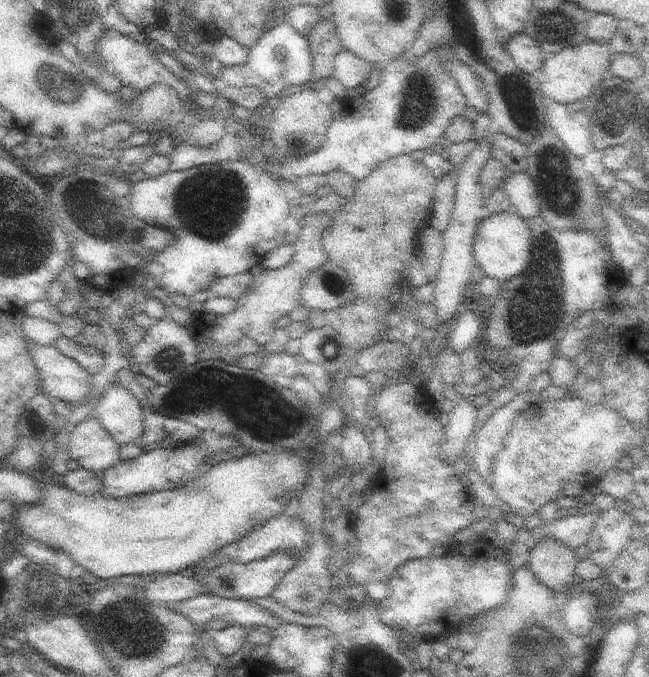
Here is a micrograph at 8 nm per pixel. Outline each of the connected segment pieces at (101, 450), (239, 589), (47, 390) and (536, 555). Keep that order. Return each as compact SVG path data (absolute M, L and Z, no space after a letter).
M95 414L79 422L71 434L69 454L83 470L105 472L119 462L119 444L113 442L109 432L101 426Z
M273 552L263 560L255 560L249 564L237 564L235 560L229 560L227 564L211 570L205 578L203 584L205 588L209 588L211 596L221 596L221 598L229 598L229 600L255 600L255 598L267 598L273 594L273 590L277 588L277 584L283 580L283 576L295 568L295 564L299 562L297 556L289 554L289 552Z
M27 340L27 348L45 396L79 406L91 394L91 374L81 368L81 364L61 354L55 344L41 346Z
M539 538L531 550L529 568L543 586L555 592L567 592L577 582L577 564L579 558L573 548L563 542Z

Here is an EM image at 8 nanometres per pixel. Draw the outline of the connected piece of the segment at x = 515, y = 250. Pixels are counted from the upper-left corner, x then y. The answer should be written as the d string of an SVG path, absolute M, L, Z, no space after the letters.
M515 210L505 214L487 214L481 220L479 230L475 234L475 242L473 242L475 268L479 268L487 278L509 282L515 276L523 276L529 272L533 244L535 240L533 240L531 228L527 226L527 220L519 216Z

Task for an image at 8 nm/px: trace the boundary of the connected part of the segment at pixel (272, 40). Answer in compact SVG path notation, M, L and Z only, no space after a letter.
M283 16L277 20L277 26L261 36L257 46L249 50L249 60L241 66L223 66L219 74L221 86L255 86L263 100L273 98L287 90L293 84L307 84L313 80L313 56L309 40L301 36Z

